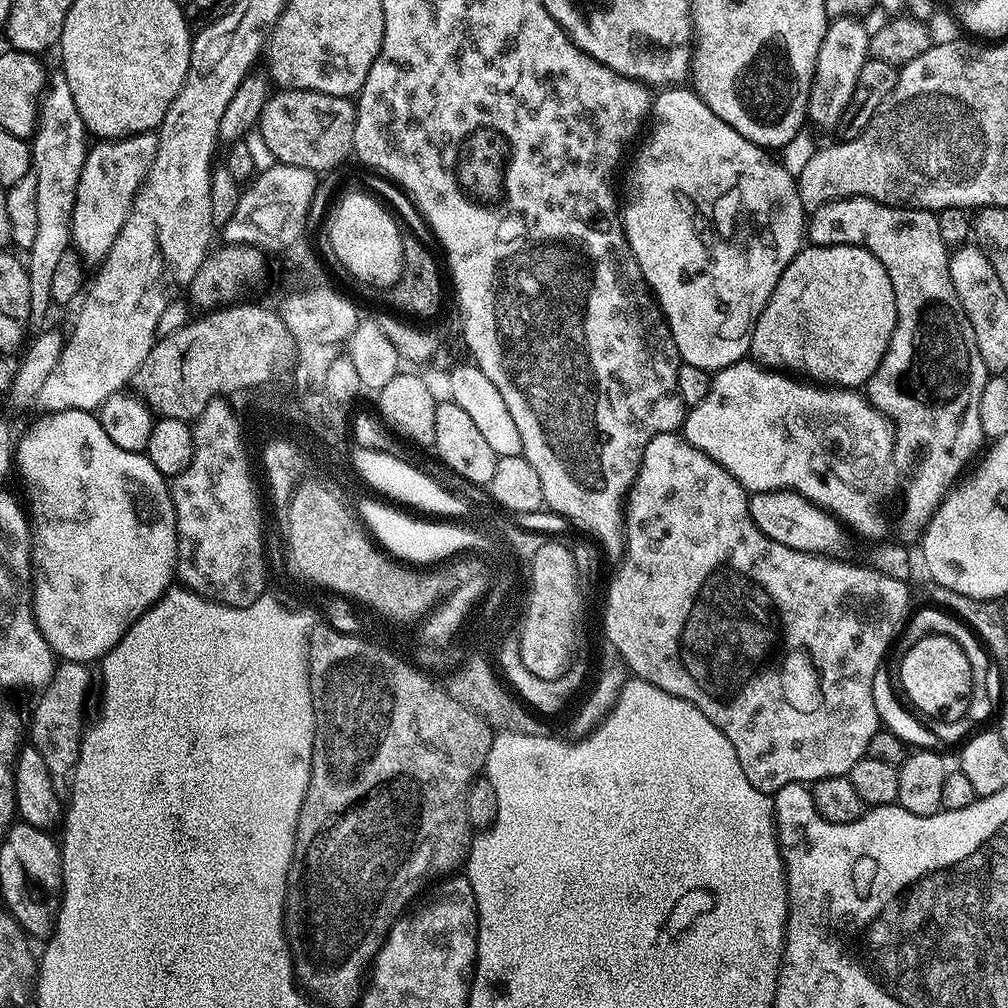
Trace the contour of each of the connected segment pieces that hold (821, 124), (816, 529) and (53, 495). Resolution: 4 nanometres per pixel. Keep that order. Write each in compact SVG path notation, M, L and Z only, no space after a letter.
M843 16L831 21L826 34L820 43L816 65L812 71L812 85L808 95L807 123L813 129L841 127L842 121L847 117L848 107L852 105L858 80L862 74L864 63L870 59L868 42L869 29L860 25L859 19Z
M794 492L751 493L748 497L748 509L750 518L754 518L754 526L758 526L758 530L762 530L762 534L766 534L766 538L770 538L774 542L782 542L782 546L790 546L790 550L828 554L833 551L831 548L840 540L842 530L836 518Z
M62 410L43 415L38 424L24 437L19 437L15 445L15 467L20 468L20 476L24 479L24 488L28 491L26 511L30 517L32 529L32 566L34 569L33 608L36 614L36 625L46 638L52 651L61 661L73 664L91 665L104 659L104 655L142 618L147 608L152 607L169 588L173 587L176 576L176 515L172 501L172 489L169 481L158 470L154 470L154 462L143 452L131 452L115 445L110 435L101 426L99 419L92 412L82 410Z

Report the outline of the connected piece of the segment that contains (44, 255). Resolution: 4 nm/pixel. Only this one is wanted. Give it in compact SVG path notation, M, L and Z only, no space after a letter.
M56 70L56 73L49 75L40 96L39 118L30 140L32 171L37 183L37 237L26 254L27 278L30 281L30 313L26 334L31 337L47 329L48 312L53 305L51 279L54 278L59 259L71 249L74 200L77 197L78 178L81 177L81 168L87 156L86 138L88 131L78 114L70 84L64 72Z

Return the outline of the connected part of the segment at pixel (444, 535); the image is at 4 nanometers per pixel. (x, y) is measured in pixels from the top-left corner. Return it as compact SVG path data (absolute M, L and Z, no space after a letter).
M370 496L365 502L355 503L357 517L365 524L368 531L380 542L380 548L388 546L392 552L398 552L401 560L410 563L436 563L450 559L450 552L462 546L478 548L477 538L463 533L458 522L441 522L412 515L391 503Z

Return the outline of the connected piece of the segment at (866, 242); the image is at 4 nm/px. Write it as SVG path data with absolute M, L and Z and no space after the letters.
M851 196L818 206L818 210L807 217L806 236L813 245L849 244L865 248L886 266L886 274L890 274L896 299L896 329L878 370L868 379L866 395L891 419L896 429L896 450L892 460L899 479L900 476L904 479L904 528L919 533L930 522L950 489L977 459L985 443L982 422L978 419L978 401L982 398L982 386L986 386L990 375L986 362L982 362L982 354L978 354L974 326L970 326L970 318L954 290L954 282L950 282L950 249L942 242L942 234L938 234L936 212Z

